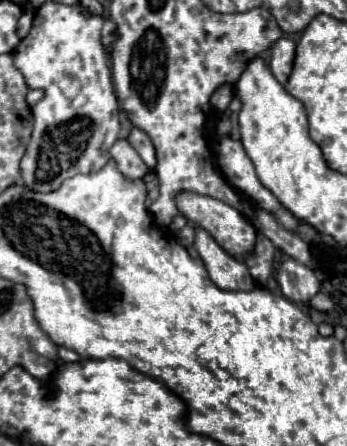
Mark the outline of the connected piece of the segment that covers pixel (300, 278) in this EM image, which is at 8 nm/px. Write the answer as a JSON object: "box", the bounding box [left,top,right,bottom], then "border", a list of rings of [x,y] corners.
{"box":[276,258,320,302],"border":[[[288,258],[280,266],[276,280],[280,284],[282,294],[292,302],[308,302],[320,290],[316,274],[292,258]]]}

